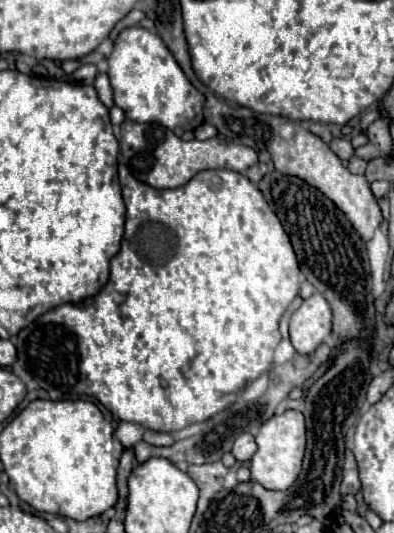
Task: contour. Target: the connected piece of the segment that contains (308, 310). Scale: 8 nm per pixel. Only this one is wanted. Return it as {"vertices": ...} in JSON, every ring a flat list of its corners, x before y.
{"vertices":[[314,293,304,299,300,309,290,317,290,341,298,353,312,353,328,335,332,327,332,311,328,301]]}

